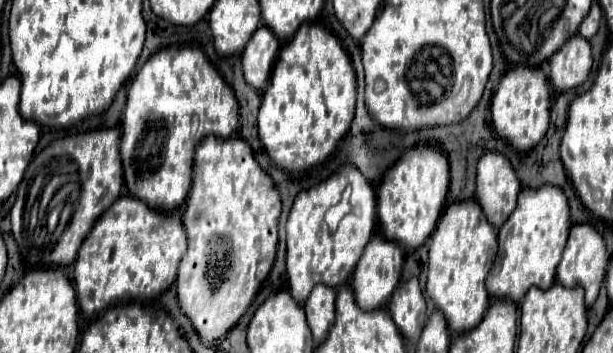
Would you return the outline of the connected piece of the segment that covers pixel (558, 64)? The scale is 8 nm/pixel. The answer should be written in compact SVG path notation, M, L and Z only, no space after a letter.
M575 35L549 59L549 79L553 89L563 93L583 85L591 73L591 65L593 55L589 41L581 35Z

